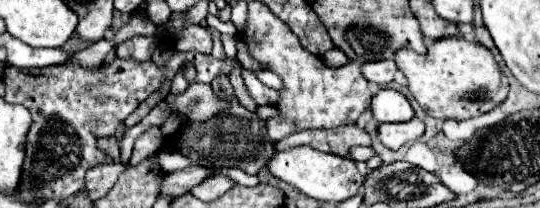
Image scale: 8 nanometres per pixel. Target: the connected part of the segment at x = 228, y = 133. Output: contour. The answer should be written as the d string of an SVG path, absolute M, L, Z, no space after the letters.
M224 74L216 76L212 82L212 88L220 98L224 96L224 100L230 102L230 108L206 122L188 122L188 126L178 136L180 144L192 148L188 158L194 164L216 168L216 170L242 168L248 174L258 174L262 168L268 166L268 160L272 160L272 156L276 152L272 140L268 140L266 122L260 120L258 114L252 114L244 106L240 106L240 102L234 96L234 90L228 82L228 76L224 76Z

